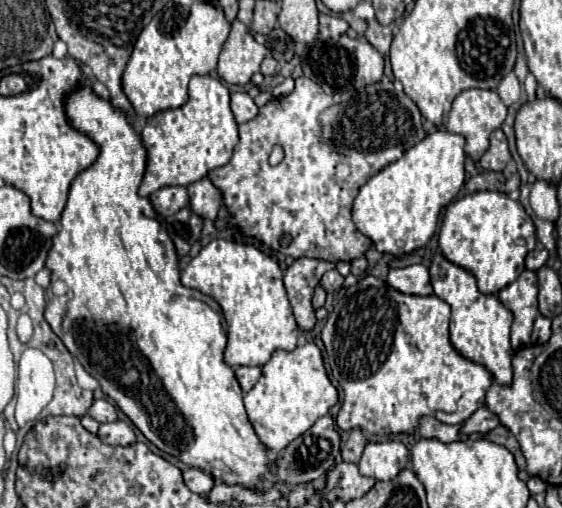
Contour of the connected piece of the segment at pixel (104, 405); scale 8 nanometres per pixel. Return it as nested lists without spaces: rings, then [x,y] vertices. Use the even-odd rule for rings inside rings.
[[[94,400],[94,404],[88,410],[88,416],[92,416],[98,422],[114,422],[116,420],[116,408],[108,400]]]

